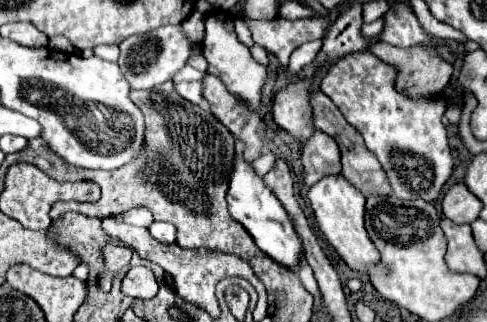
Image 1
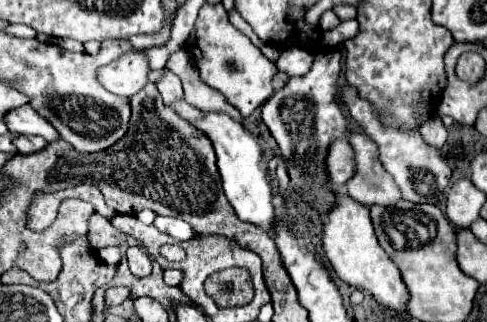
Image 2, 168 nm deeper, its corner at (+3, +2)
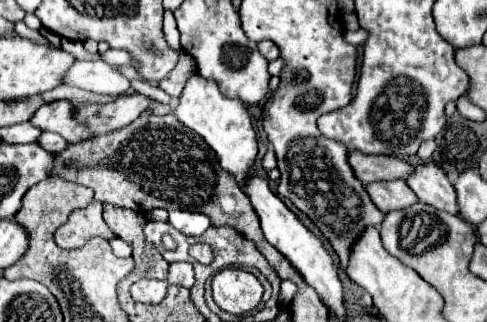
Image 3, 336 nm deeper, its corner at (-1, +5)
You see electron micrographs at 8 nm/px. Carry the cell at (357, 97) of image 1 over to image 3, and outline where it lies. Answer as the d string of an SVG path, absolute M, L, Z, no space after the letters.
M413 163L413 171L407 175L405 183L413 189L421 203L435 209L457 215L455 189L447 179L447 173L435 163Z

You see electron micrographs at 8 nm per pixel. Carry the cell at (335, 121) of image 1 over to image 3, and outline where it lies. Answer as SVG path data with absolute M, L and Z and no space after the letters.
M393 179L393 181L375 181L365 185L365 191L369 193L371 201L375 203L375 207L381 213L393 211L393 209L403 209L413 205L415 193L407 187L407 183L401 179Z

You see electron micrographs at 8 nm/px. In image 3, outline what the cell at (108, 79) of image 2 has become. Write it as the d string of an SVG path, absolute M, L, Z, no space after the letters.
M75 61L63 77L63 83L99 95L123 95L131 89L131 81L103 61Z

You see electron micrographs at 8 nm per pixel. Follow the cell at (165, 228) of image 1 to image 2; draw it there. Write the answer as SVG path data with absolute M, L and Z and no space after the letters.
M157 216L153 222L161 232L177 238L177 240L191 240L195 236L195 230L179 218L167 218L167 216Z

